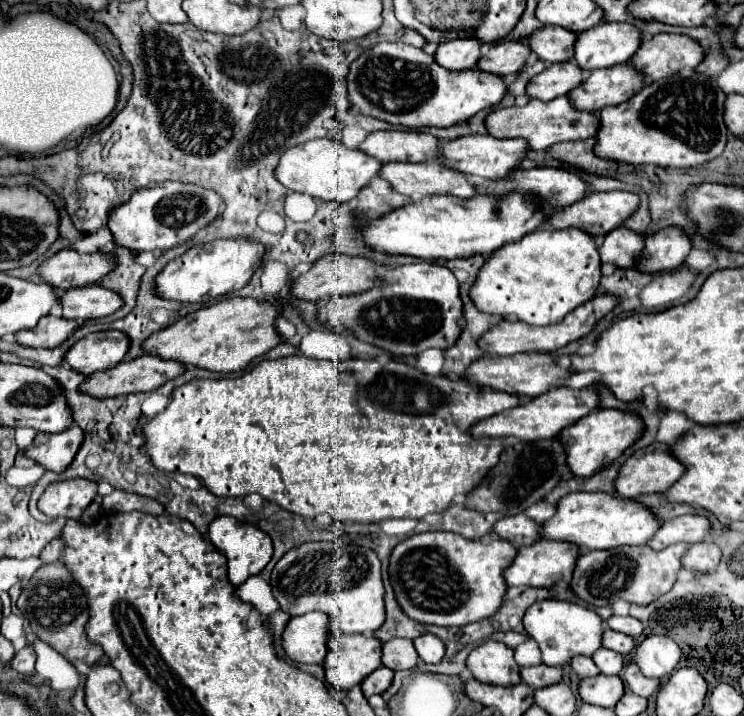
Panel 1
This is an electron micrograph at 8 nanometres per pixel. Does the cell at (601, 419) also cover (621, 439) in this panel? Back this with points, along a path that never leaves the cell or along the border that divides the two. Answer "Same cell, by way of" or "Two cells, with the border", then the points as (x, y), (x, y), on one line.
Same cell, by way of (619, 439)

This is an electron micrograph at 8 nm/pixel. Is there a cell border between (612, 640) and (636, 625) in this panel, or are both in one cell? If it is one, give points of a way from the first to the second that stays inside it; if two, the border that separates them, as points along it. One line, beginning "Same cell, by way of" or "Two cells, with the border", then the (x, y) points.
Two cells, with the border (605, 625), (607, 627), (612, 628), (612, 630), (615, 630), (616, 632), (621, 632), (622, 634), (631, 636), (632, 638), (635, 638), (637, 641)

